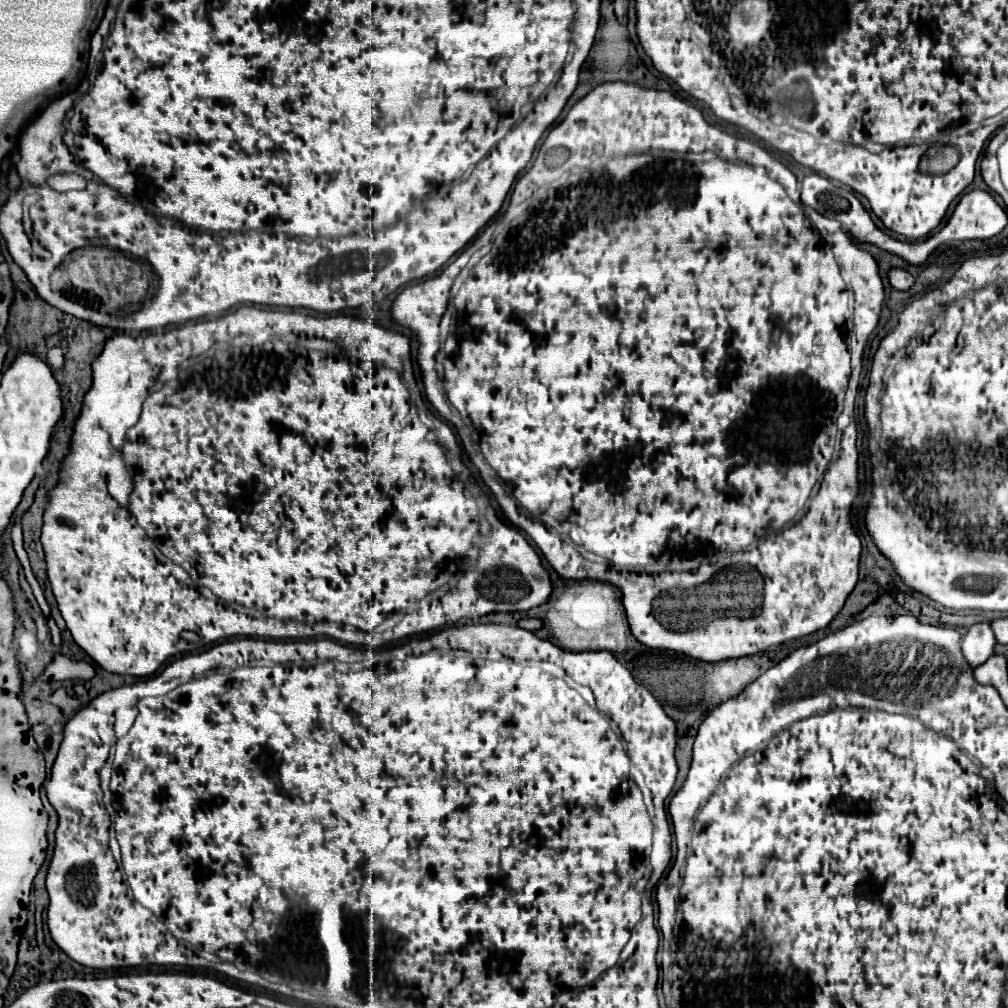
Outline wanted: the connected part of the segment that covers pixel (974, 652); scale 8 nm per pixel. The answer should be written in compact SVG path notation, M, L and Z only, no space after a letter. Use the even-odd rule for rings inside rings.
M979 622L979 624L973 624L963 636L961 652L969 662L969 666L977 666L977 664L983 664L989 656L993 656L995 644L997 642L991 626L987 622Z

